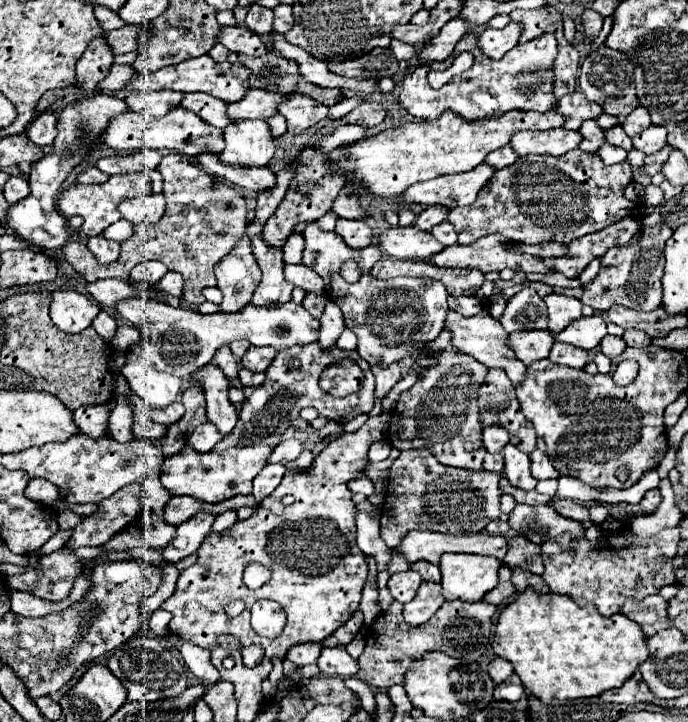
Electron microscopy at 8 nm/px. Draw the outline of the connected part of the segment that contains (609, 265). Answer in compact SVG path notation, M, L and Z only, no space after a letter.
M662 226L656 232L648 232L642 228L626 246L610 248L602 256L602 266L590 284L584 286L582 304L592 306L598 312L606 312L612 304L622 304L634 310L654 310L662 300L662 272L664 272L664 256L662 248L664 242L670 238L670 228Z

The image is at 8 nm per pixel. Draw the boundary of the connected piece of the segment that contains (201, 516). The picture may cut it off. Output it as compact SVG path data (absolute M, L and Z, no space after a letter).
M198 512L198 514L194 514L190 520L182 522L182 524L178 526L178 534L176 534L176 538L172 540L172 544L164 548L162 558L164 558L166 562L178 562L178 560L182 560L184 556L194 554L194 552L200 548L202 540L208 536L214 518L216 518L216 516L210 514L210 512Z

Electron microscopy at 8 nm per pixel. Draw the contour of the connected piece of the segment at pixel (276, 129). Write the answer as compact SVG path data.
M280 114L270 116L270 118L268 118L268 124L270 124L272 136L280 136L280 134L286 132L286 120L284 120L284 116L280 116Z

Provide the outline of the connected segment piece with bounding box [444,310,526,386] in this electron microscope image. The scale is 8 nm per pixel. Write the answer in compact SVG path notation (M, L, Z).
M448 310L444 328L452 334L452 346L454 346L458 352L464 352L464 354L474 356L478 362L482 362L482 364L488 366L488 368L502 368L502 370L508 374L508 378L512 380L514 386L522 382L522 376L524 376L524 372L526 372L526 366L514 356L512 348L506 344L506 334L508 334L508 332L504 332L502 324L500 324L498 320L494 320L490 314L478 312L476 316L466 318L466 316L458 314L458 312Z

